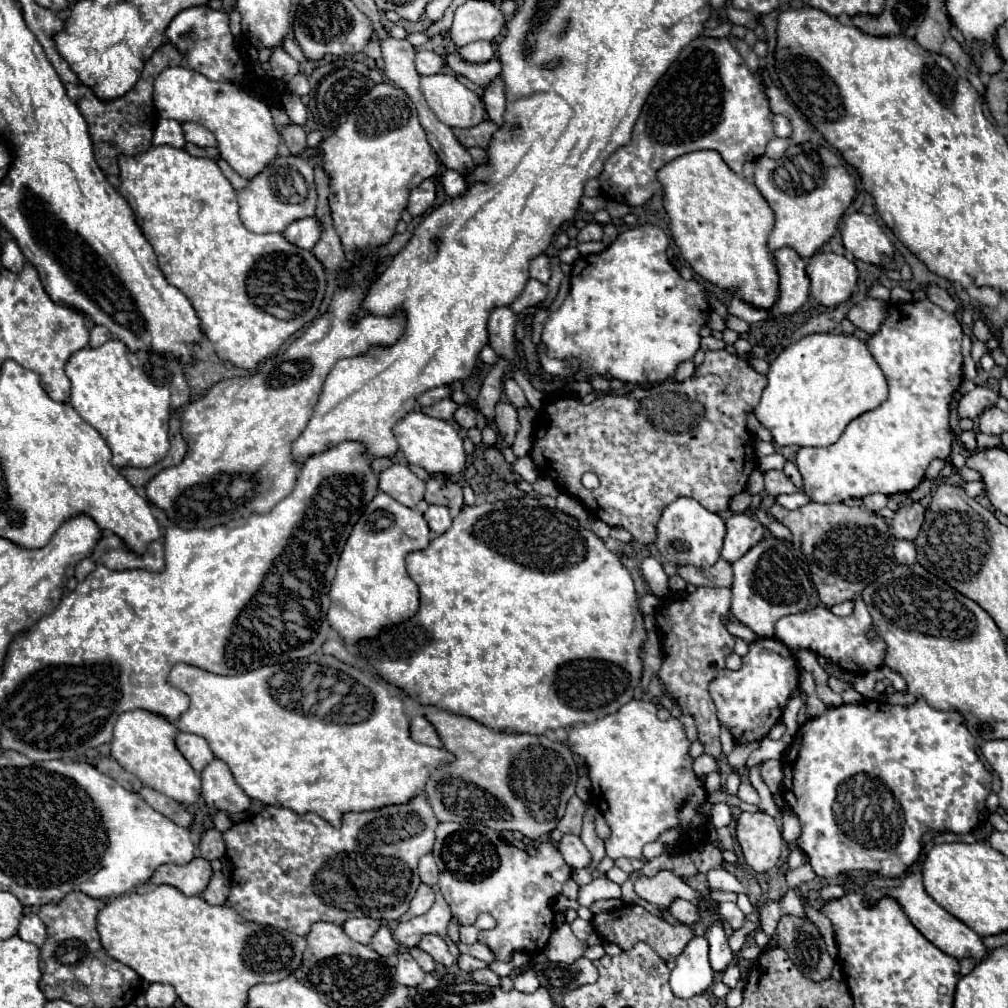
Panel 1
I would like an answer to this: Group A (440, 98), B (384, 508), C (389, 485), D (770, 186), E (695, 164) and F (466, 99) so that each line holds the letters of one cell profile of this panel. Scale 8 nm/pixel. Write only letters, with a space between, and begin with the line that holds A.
A F
B
C
D
E

